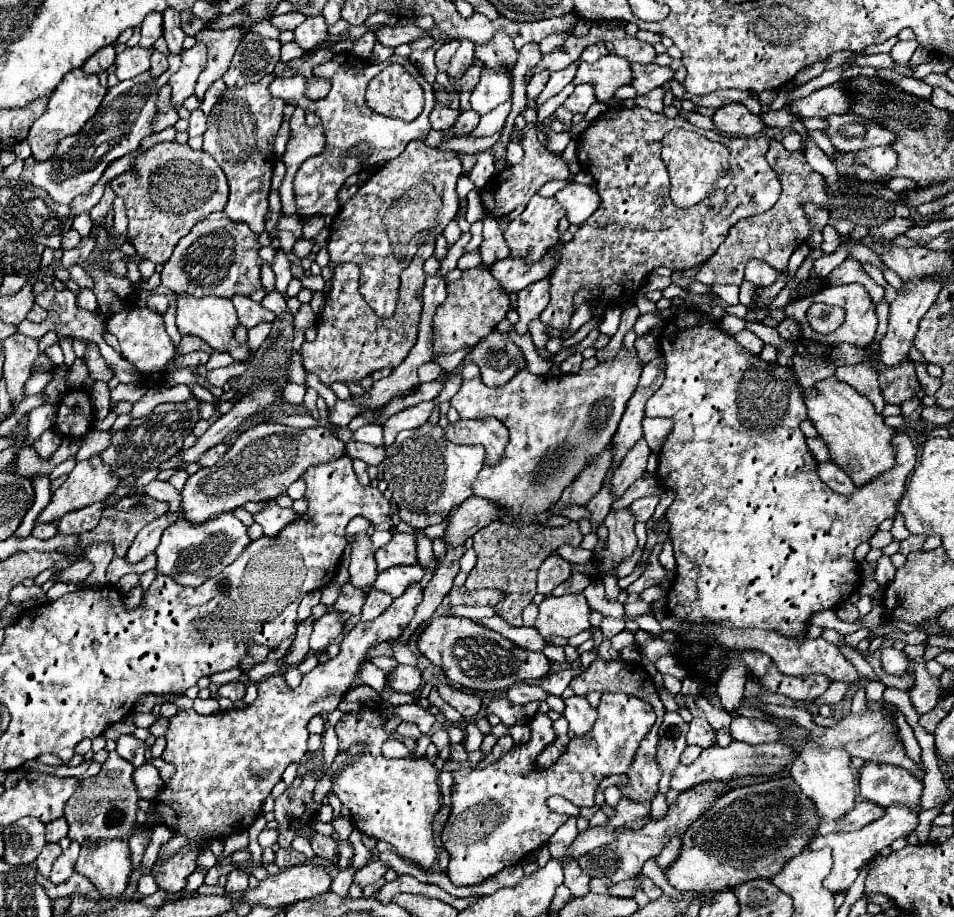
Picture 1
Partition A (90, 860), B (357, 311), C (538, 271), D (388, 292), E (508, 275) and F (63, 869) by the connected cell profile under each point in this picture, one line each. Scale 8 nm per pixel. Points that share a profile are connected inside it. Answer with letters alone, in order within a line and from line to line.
A
B
C E
D
F

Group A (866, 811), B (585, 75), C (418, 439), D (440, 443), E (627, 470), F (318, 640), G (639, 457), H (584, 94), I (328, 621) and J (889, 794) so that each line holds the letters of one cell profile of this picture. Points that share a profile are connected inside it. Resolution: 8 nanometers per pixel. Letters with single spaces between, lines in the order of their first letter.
A
B
C D
E G
F I
H
J

